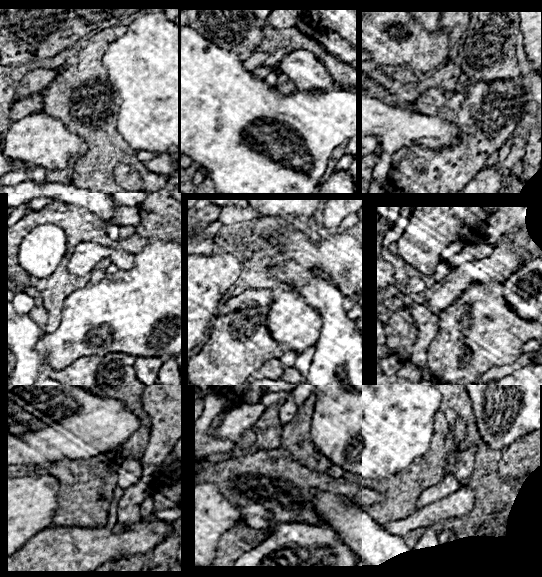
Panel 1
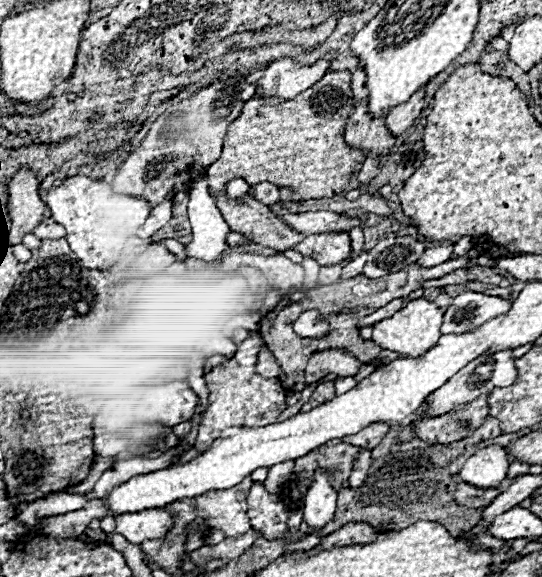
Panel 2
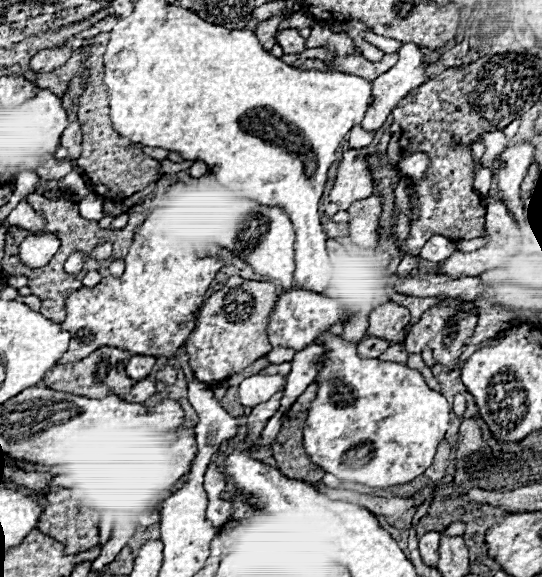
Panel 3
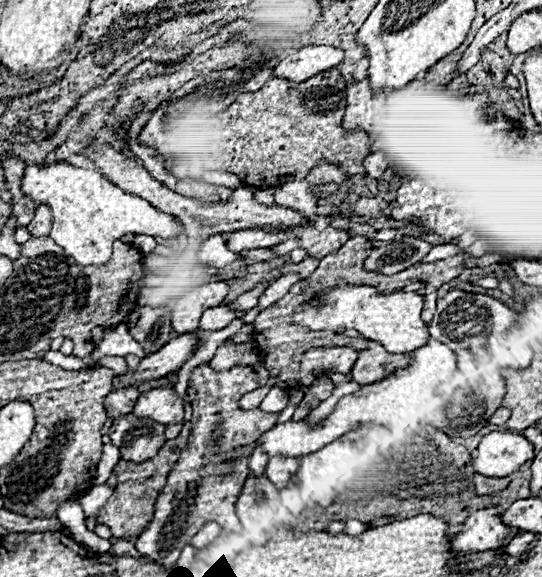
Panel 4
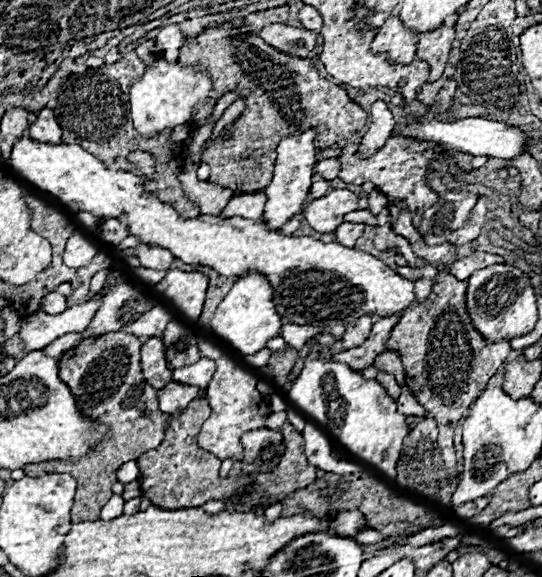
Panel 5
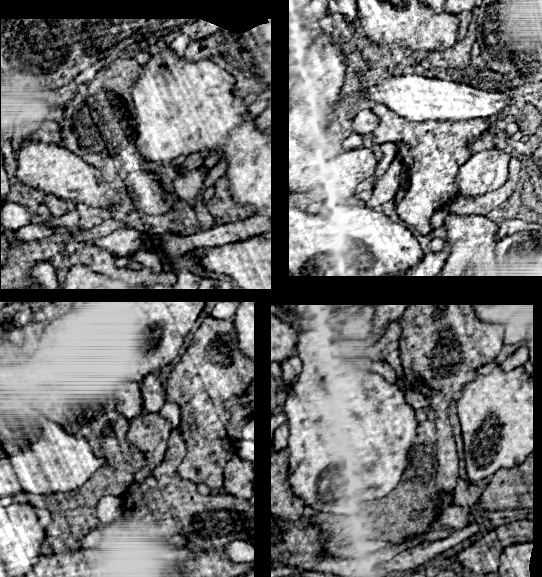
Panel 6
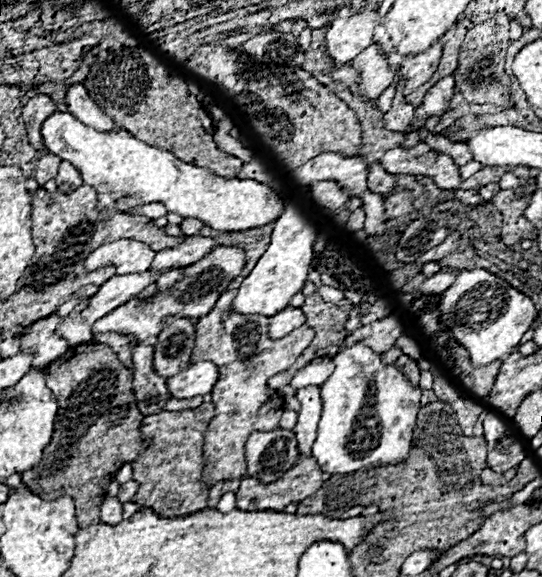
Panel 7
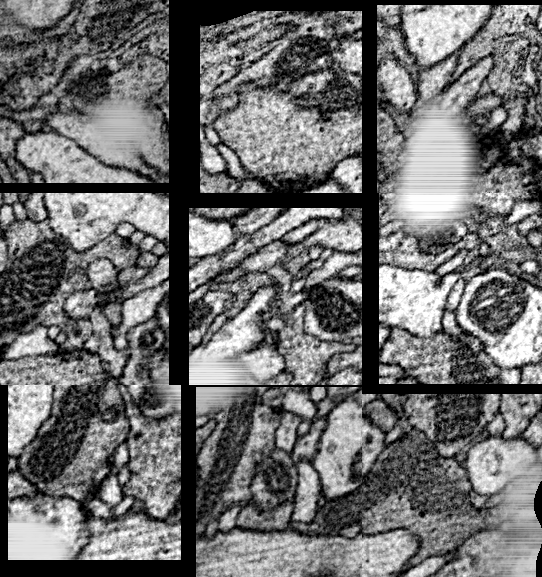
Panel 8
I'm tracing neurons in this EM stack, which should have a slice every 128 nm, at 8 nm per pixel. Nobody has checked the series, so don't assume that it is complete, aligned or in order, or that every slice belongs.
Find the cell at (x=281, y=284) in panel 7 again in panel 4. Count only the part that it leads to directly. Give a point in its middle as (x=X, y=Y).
(x=171, y=358)

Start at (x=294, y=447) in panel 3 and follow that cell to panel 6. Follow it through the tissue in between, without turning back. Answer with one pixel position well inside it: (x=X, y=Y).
(x=278, y=501)

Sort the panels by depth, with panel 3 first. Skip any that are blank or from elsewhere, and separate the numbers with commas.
3, 1, 6, 5, 7, 8, 4, 2

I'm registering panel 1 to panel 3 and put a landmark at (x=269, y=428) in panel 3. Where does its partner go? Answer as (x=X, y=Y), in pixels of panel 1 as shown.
(x=283, y=417)

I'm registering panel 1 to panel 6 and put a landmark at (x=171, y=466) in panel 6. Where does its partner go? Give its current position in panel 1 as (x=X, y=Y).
(x=200, y=432)

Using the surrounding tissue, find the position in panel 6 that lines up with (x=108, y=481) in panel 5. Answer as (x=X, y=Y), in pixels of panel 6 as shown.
(x=86, y=515)

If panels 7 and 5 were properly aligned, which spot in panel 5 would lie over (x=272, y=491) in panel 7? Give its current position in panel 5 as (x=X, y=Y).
(x=266, y=493)

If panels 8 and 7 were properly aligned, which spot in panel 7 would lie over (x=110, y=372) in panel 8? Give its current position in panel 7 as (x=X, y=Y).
(x=132, y=363)

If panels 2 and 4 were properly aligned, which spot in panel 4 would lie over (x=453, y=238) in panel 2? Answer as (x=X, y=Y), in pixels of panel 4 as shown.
(x=445, y=244)

